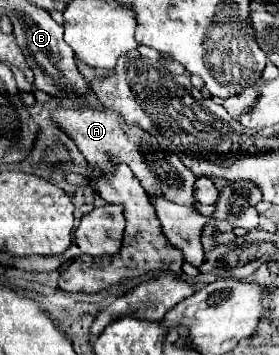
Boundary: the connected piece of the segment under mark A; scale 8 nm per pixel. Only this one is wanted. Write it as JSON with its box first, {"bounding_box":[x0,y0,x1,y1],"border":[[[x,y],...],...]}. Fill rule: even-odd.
{"bounding_box":[52,107,196,207],"border":[[[90,107],[58,109],[52,113],[52,121],[76,143],[76,147],[90,165],[100,165],[100,169],[110,171],[116,163],[126,163],[132,169],[132,173],[138,177],[138,181],[142,183],[148,195],[164,195],[174,203],[184,203],[194,207],[196,203],[192,191],[192,185],[196,181],[194,173],[184,163],[180,163],[178,155],[174,155],[168,147],[162,147],[158,139],[148,131],[136,127],[134,123],[126,123],[124,119],[120,119],[120,115],[116,115],[110,109],[104,111],[96,111]],[[108,151],[116,155],[116,161],[112,163],[106,161]]]}

